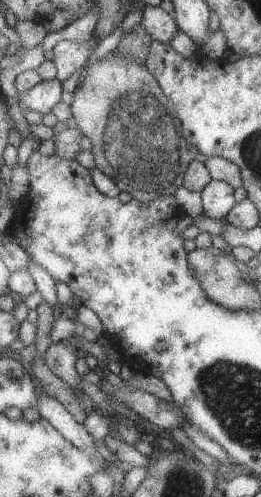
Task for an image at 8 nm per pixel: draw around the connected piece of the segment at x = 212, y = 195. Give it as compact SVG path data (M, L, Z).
M213 180L202 192L202 201L207 216L212 219L225 219L238 203L235 188L228 182Z

